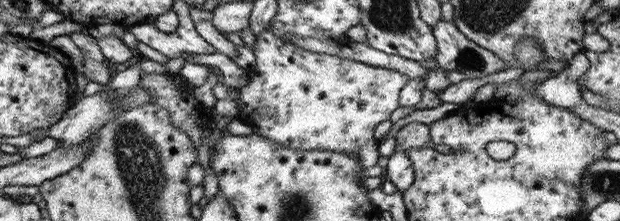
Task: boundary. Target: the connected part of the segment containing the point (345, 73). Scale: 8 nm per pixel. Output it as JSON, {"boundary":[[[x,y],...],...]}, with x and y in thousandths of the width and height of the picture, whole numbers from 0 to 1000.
{"boundary":[[[432,131],[421,140],[403,186],[403,226],[411,285],[395,308],[398,376],[385,403],[382,534],[402,561],[410,602],[437,629],[453,661],[484,683],[521,674],[545,692],[574,692],[584,769],[597,760],[610,729],[608,638],[602,588],[608,561],[627,538],[627,516],[640,493],[642,430],[658,371],[656,339],[615,299],[592,294],[573,271],[521,240],[502,240],[473,195],[447,176]]]}

